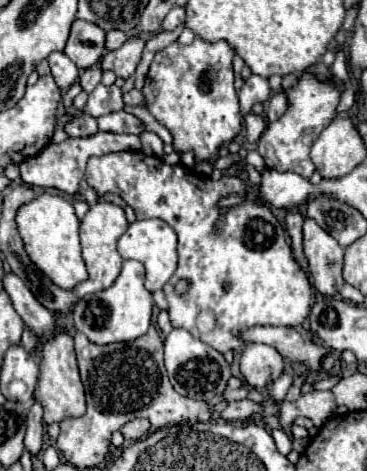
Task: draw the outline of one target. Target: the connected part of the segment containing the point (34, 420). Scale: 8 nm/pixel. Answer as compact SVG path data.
M38 403L32 405L30 413L28 413L28 431L24 437L24 447L36 455L42 449L42 407Z

